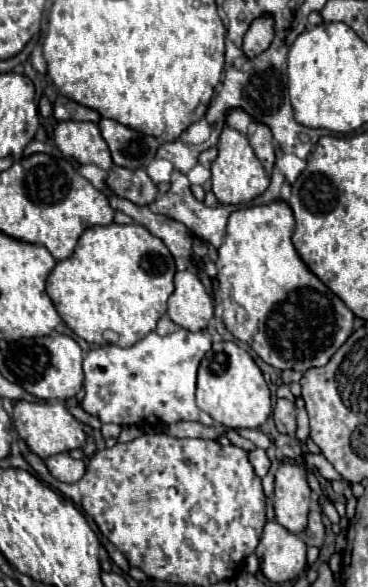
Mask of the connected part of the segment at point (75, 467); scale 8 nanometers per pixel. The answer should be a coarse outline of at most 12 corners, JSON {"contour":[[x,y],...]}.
{"contour":[[70,454],[46,460],[50,474],[60,482],[78,482],[86,466]]}

